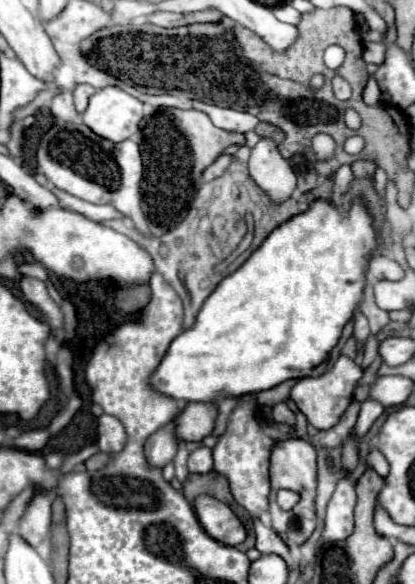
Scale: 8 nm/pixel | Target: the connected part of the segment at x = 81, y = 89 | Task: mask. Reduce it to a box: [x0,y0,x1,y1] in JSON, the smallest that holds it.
[74,85,96,113]

